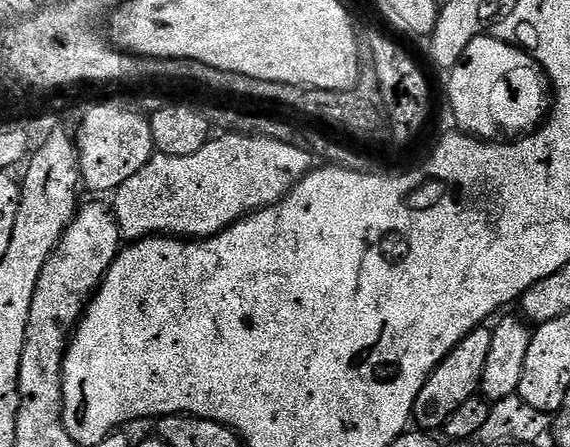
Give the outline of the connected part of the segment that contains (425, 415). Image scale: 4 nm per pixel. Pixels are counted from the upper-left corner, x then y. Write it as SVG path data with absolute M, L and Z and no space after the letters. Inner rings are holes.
M489 328L474 329L464 340L446 356L432 371L432 375L420 387L420 395L416 395L414 404L413 424L422 431L438 431L446 426L452 411L457 411L468 398L479 392L482 383L484 363L488 359L488 347L490 346Z

